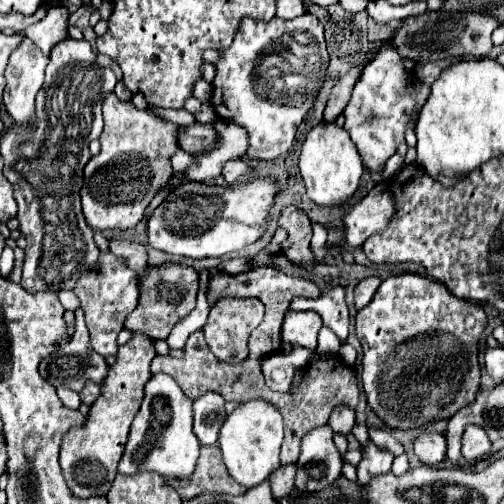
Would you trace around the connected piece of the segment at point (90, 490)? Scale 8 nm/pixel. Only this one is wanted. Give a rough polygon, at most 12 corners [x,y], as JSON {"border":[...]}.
{"border":[[152,340],[118,348],[86,424],[60,446],[78,498],[106,496],[142,404]]}

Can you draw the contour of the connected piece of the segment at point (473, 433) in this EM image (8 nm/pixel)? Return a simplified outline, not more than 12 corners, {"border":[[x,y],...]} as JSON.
{"border":[[468,426],[462,456],[476,460],[490,450],[490,440],[480,426]]}

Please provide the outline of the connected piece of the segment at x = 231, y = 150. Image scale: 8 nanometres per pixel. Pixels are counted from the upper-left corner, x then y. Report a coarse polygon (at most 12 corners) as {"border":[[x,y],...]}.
{"border":[[218,120],[216,144],[194,154],[186,168],[188,180],[220,178],[230,158],[248,148],[244,128]]}

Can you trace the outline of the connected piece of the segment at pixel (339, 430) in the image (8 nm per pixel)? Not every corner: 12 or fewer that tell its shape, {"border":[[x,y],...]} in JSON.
{"border":[[334,408],[328,426],[336,434],[350,434],[354,410]]}

